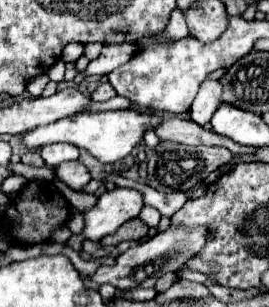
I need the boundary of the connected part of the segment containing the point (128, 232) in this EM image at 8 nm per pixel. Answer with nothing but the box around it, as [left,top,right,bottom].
[102,217,148,245]

